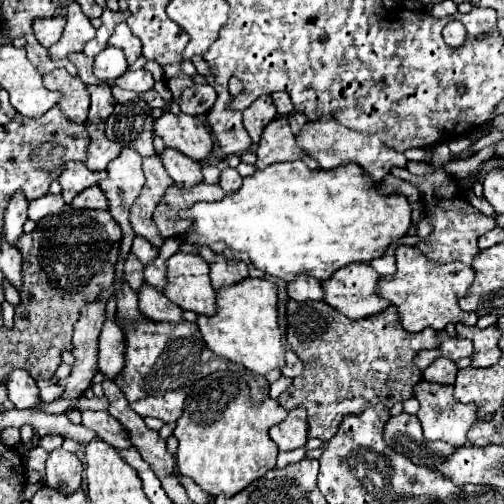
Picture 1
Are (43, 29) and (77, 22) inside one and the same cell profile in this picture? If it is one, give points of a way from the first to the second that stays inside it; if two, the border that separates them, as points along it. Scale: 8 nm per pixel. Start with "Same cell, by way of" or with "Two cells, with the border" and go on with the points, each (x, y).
Two cells, with the border (48, 49), (61, 38), (67, 22), (64, 14)

